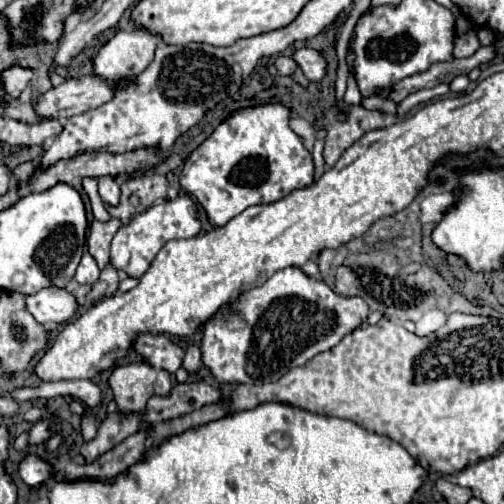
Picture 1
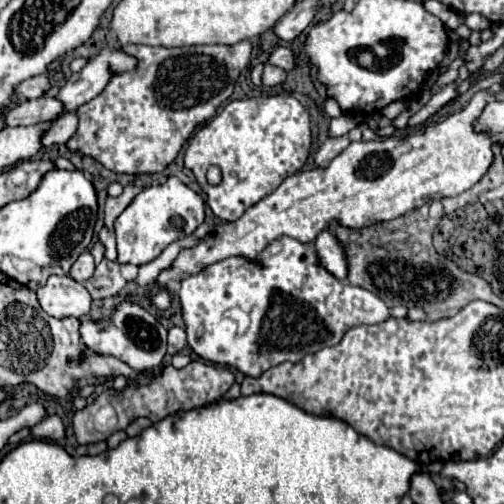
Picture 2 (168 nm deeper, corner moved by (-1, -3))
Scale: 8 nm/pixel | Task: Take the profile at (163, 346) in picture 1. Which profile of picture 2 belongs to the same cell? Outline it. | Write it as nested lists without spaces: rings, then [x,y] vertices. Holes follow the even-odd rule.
[[[134,303],[118,305],[110,321],[84,321],[80,327],[82,343],[88,349],[100,355],[118,357],[136,371],[158,371],[162,367],[162,361],[168,351],[166,335],[168,331],[162,327],[162,323],[152,313]]]

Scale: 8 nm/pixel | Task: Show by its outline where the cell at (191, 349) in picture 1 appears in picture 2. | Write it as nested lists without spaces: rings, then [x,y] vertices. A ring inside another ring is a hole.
[[[174,327],[168,331],[168,353],[176,355],[180,351],[186,351],[188,343],[186,343],[186,331],[180,327]]]

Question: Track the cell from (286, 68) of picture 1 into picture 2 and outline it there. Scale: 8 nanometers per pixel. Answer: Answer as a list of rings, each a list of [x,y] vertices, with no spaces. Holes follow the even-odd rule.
[[[266,63],[266,65],[264,65],[264,75],[262,75],[262,85],[264,85],[264,87],[274,87],[274,85],[280,85],[280,83],[284,83],[286,75],[288,75],[288,73],[286,73],[284,69],[274,67],[274,65]]]

